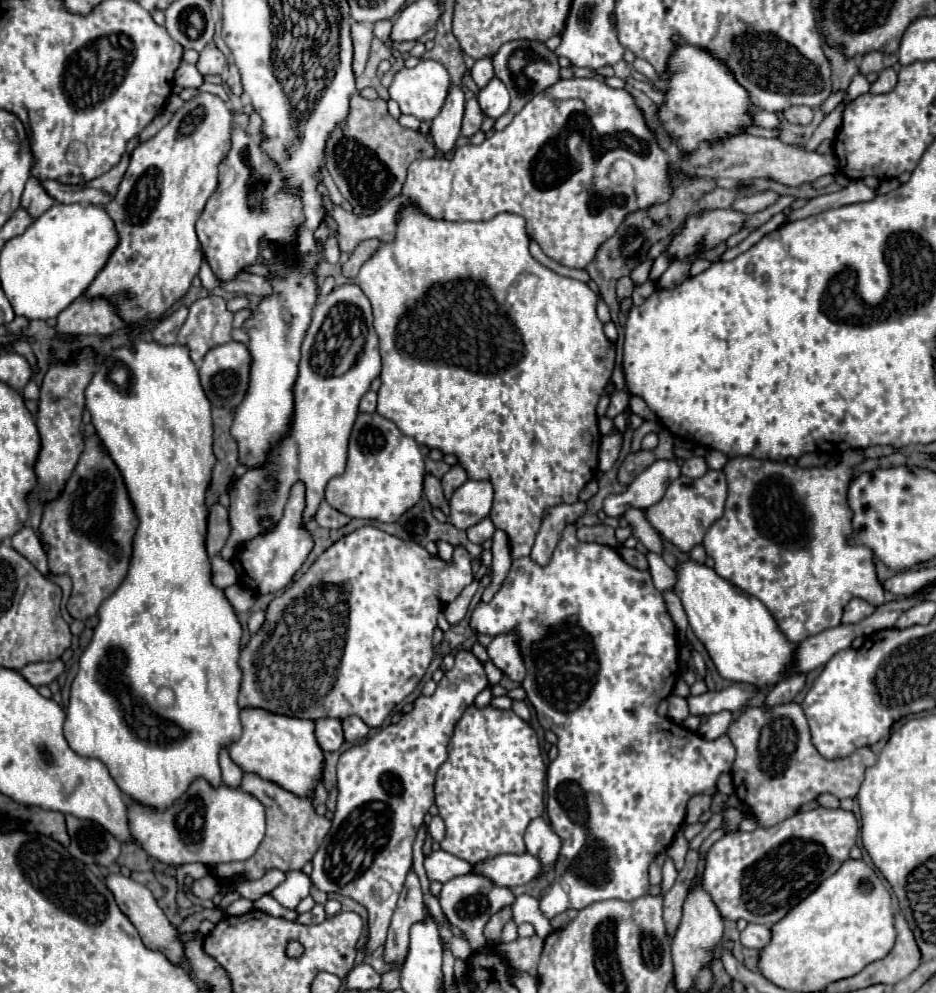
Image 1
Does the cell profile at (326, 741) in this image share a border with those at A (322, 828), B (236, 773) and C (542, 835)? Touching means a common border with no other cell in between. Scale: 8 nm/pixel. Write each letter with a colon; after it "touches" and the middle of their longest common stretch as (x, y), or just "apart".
A: apart
B: apart
C: apart

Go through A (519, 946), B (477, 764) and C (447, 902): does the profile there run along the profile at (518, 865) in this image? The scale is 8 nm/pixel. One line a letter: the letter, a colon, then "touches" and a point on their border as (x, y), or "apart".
A: apart
B: touches (499, 854)
C: touches (492, 882)

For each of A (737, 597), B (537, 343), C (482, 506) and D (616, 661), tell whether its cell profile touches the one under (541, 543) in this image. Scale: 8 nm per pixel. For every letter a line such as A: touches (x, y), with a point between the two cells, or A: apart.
A: apart
B: touches (543, 519)
C: apart
D: touches (553, 551)

